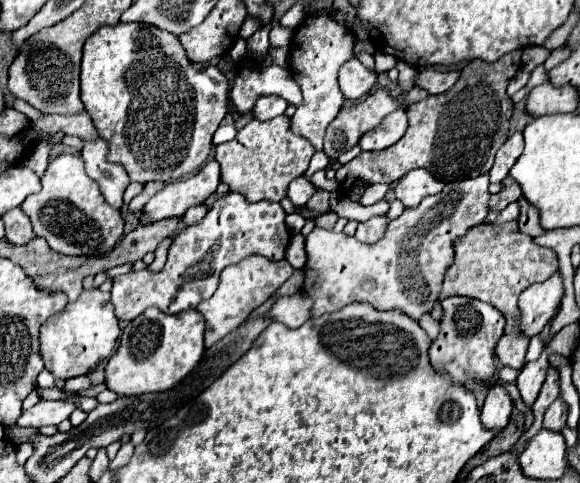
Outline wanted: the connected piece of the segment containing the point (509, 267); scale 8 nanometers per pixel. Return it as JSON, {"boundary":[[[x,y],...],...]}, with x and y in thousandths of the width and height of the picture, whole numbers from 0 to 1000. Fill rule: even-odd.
{"boundary":[[[890,455],[869,460],[869,464],[831,460],[807,472],[807,480],[786,497],[783,542],[776,547],[766,571],[755,621],[776,617],[776,613],[807,613],[807,617],[841,625],[862,650],[869,650],[872,687],[855,716],[855,737],[869,758],[883,758],[897,766],[903,758],[903,733],[914,712],[914,700],[890,679],[897,658],[893,617],[910,592],[924,584],[938,584],[959,559],[962,559],[959,522],[952,522],[952,513],[921,505],[917,489],[897,480]]]}

